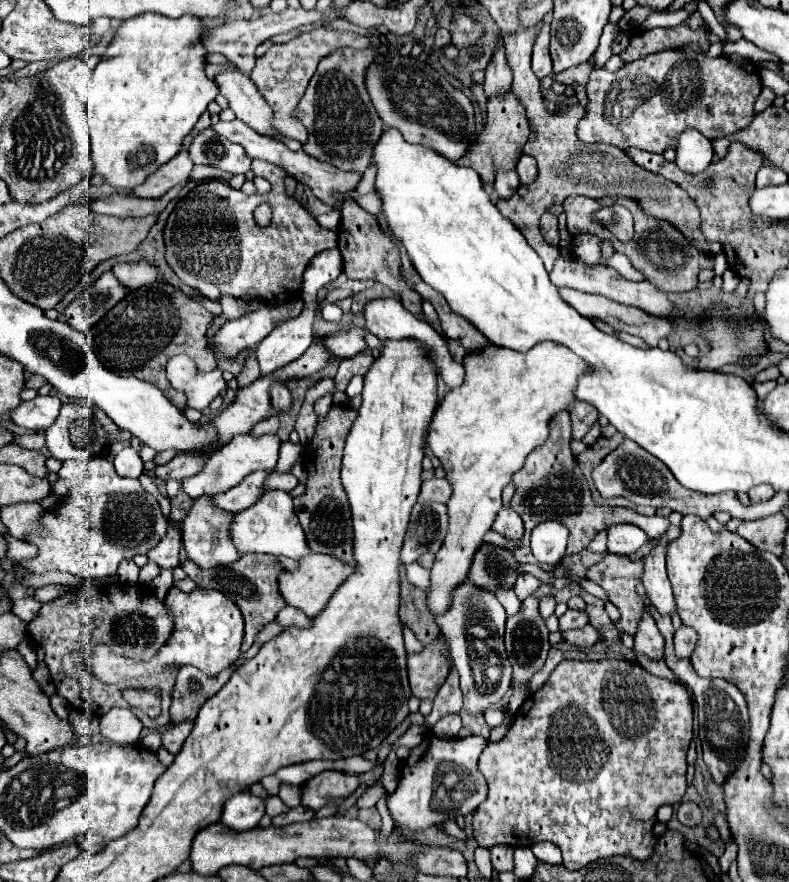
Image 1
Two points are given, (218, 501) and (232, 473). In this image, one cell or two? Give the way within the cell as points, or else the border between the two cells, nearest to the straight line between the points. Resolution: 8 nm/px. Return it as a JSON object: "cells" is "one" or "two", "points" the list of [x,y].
{"cells":"two","points":[[211,497],[237,486],[251,473],[268,471]]}

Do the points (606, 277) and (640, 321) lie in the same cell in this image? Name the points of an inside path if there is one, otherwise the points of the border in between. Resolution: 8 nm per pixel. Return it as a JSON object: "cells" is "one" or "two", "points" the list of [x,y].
{"cells":"two","points":[[559,289],[568,287],[580,292],[599,294],[614,302],[635,306],[654,316],[666,318]]}

